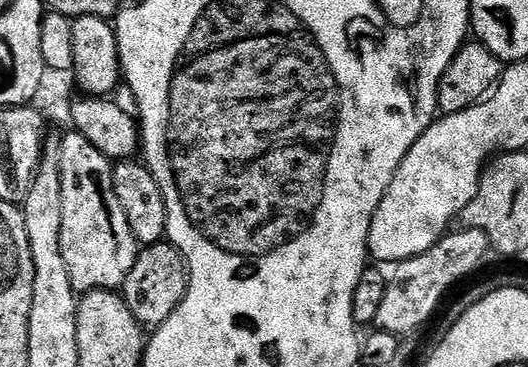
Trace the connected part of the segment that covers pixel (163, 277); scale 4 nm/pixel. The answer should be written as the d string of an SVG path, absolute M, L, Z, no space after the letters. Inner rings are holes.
M166 240L158 241L156 245L145 245L140 248L137 263L133 263L133 271L129 271L121 290L121 296L129 307L129 311L133 311L137 323L147 331L154 331L161 323L165 323L169 315L177 311L186 293L187 263L174 245Z

